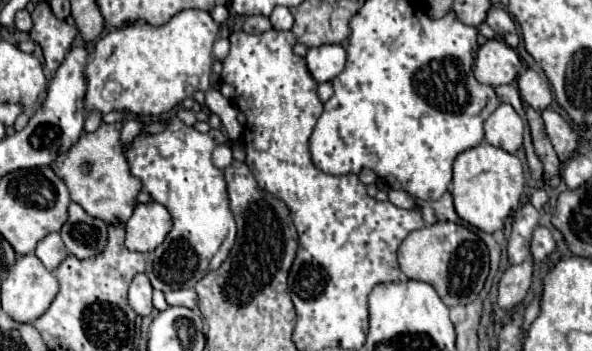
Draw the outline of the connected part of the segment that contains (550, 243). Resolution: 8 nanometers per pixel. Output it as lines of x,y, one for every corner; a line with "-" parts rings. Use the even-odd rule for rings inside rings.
536,227
534,237
532,237
532,257
534,259
544,259
556,249
554,237
546,227

